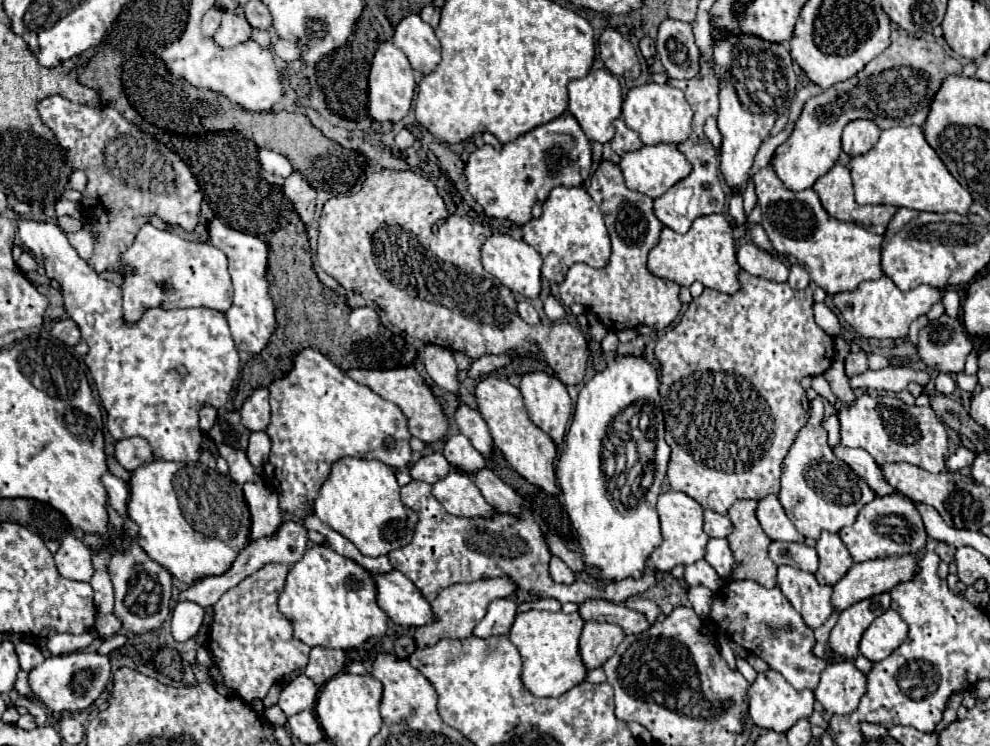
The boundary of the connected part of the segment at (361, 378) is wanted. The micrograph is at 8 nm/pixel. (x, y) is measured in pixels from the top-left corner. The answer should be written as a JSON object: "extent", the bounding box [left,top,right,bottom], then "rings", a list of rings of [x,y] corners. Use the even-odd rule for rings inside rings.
{"extent":[345,366,447,444],"rings":[[[413,366],[381,368],[381,370],[379,368],[351,368],[351,370],[345,370],[345,374],[351,380],[369,386],[381,398],[397,404],[401,408],[401,412],[405,414],[405,418],[407,418],[407,426],[409,426],[411,436],[415,436],[415,438],[423,440],[425,444],[429,444],[429,442],[435,442],[435,440],[439,440],[447,434],[445,414],[443,414],[437,398],[433,396],[431,388],[425,384],[423,376]]]}

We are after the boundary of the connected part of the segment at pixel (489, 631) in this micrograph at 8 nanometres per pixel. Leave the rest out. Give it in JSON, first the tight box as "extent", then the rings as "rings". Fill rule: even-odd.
{"extent":[473,598,517,638],"rings":[[[507,598],[493,600],[487,608],[485,618],[481,622],[477,622],[473,634],[477,638],[491,638],[491,636],[507,634],[513,624],[515,610],[517,610],[517,604],[513,600],[507,600]]]}

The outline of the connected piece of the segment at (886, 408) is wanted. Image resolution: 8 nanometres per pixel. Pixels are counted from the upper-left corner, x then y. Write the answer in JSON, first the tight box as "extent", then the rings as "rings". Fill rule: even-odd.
{"extent":[839,394,947,472],"rings":[[[861,394],[849,406],[839,408],[841,446],[867,450],[877,464],[909,462],[929,472],[943,472],[947,448],[945,424],[929,406],[907,406],[895,394]]]}

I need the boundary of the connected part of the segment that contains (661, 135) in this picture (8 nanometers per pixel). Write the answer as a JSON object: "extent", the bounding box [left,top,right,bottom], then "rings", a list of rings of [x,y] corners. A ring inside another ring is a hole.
{"extent":[621,84,693,144],"rings":[[[641,84],[629,88],[629,92],[625,94],[621,116],[623,122],[641,136],[643,144],[679,144],[681,140],[689,138],[693,110],[689,108],[689,102],[685,100],[681,90],[667,84]]]}

